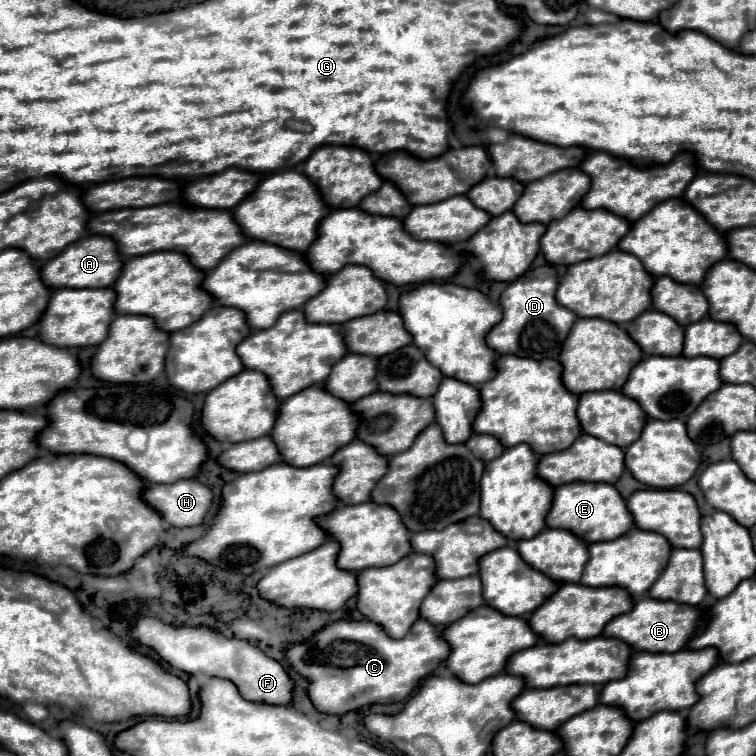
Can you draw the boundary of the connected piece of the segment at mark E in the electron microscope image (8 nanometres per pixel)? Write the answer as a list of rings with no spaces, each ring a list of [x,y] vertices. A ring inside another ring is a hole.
[[[574,482],[562,484],[562,488],[554,490],[554,500],[546,524],[550,528],[570,530],[584,542],[592,544],[598,540],[614,540],[622,536],[622,532],[628,532],[634,526],[634,516],[630,516],[626,500],[616,490],[616,486],[606,482]]]

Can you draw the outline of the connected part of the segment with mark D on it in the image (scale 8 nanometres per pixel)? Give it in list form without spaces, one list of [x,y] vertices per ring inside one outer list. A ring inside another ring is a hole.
[[[550,264],[532,268],[518,280],[510,282],[500,296],[504,318],[488,332],[486,338],[488,346],[498,354],[516,354],[534,360],[560,358],[562,346],[578,316],[556,302],[556,290],[558,290],[558,272]]]

